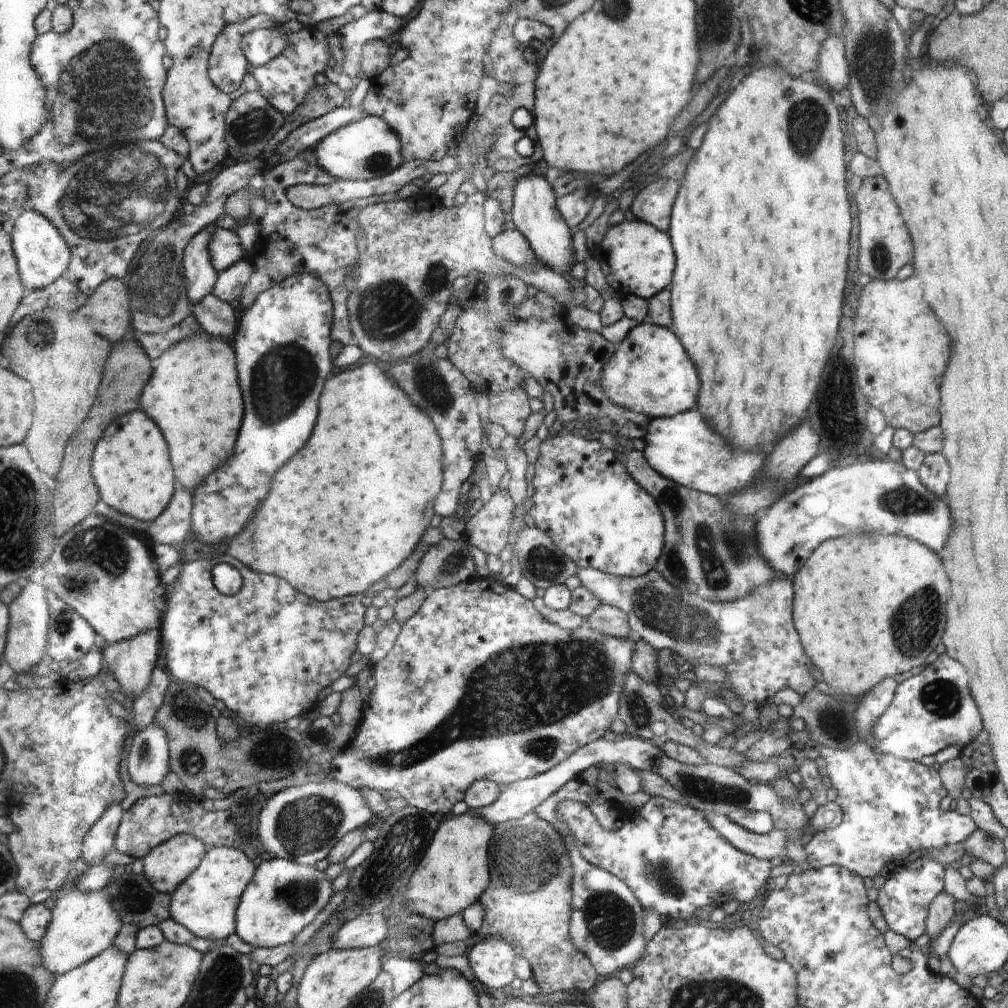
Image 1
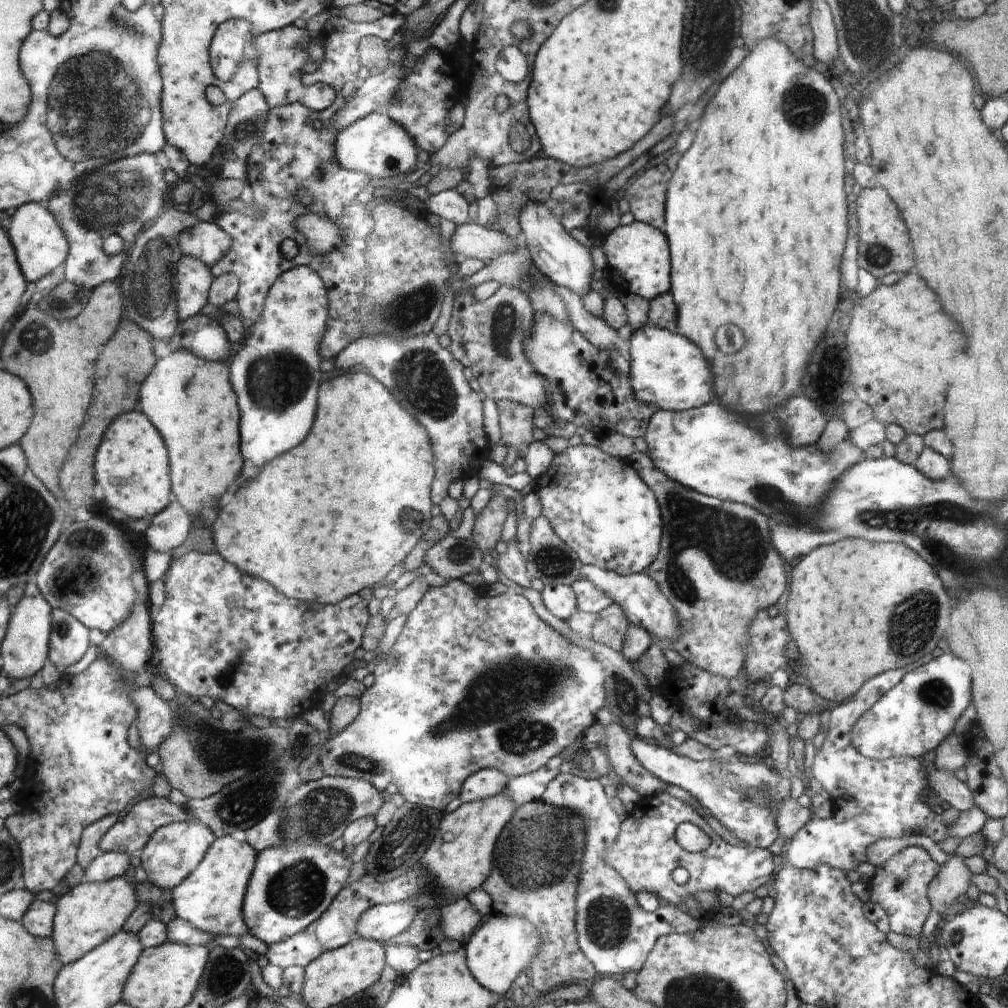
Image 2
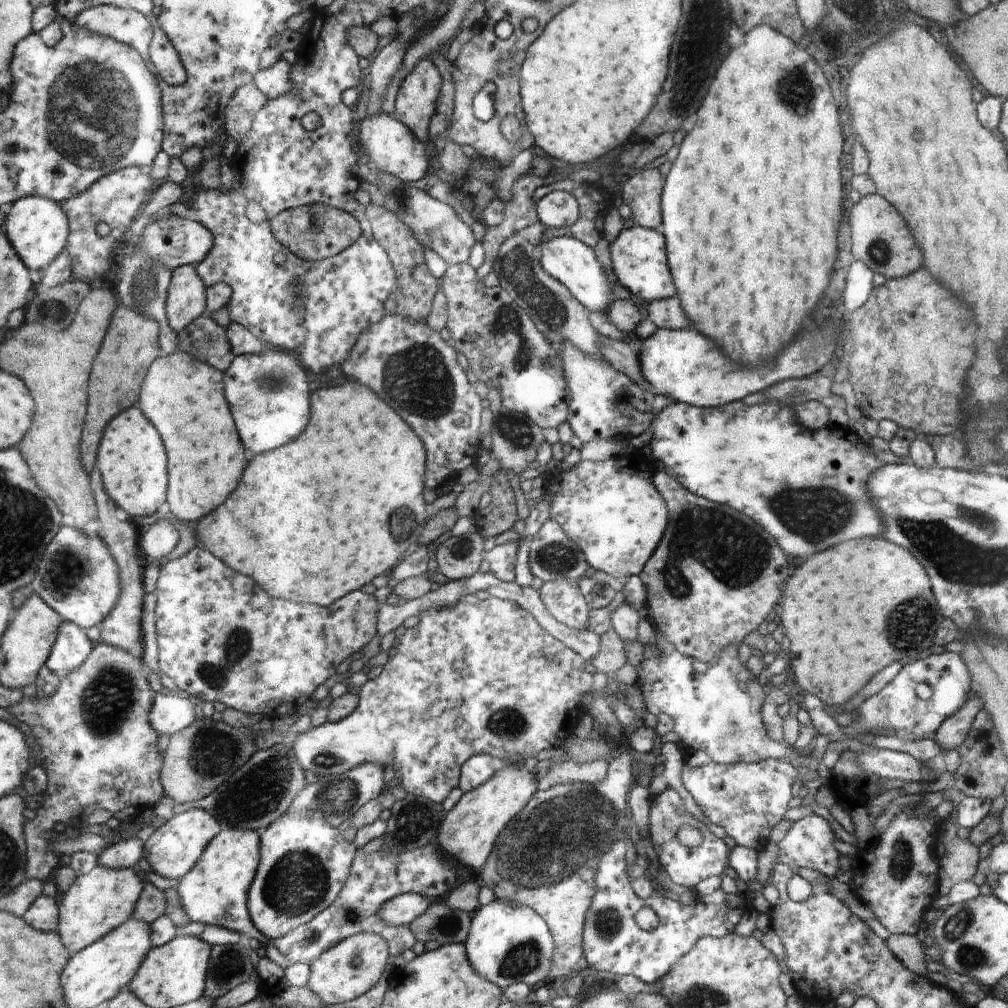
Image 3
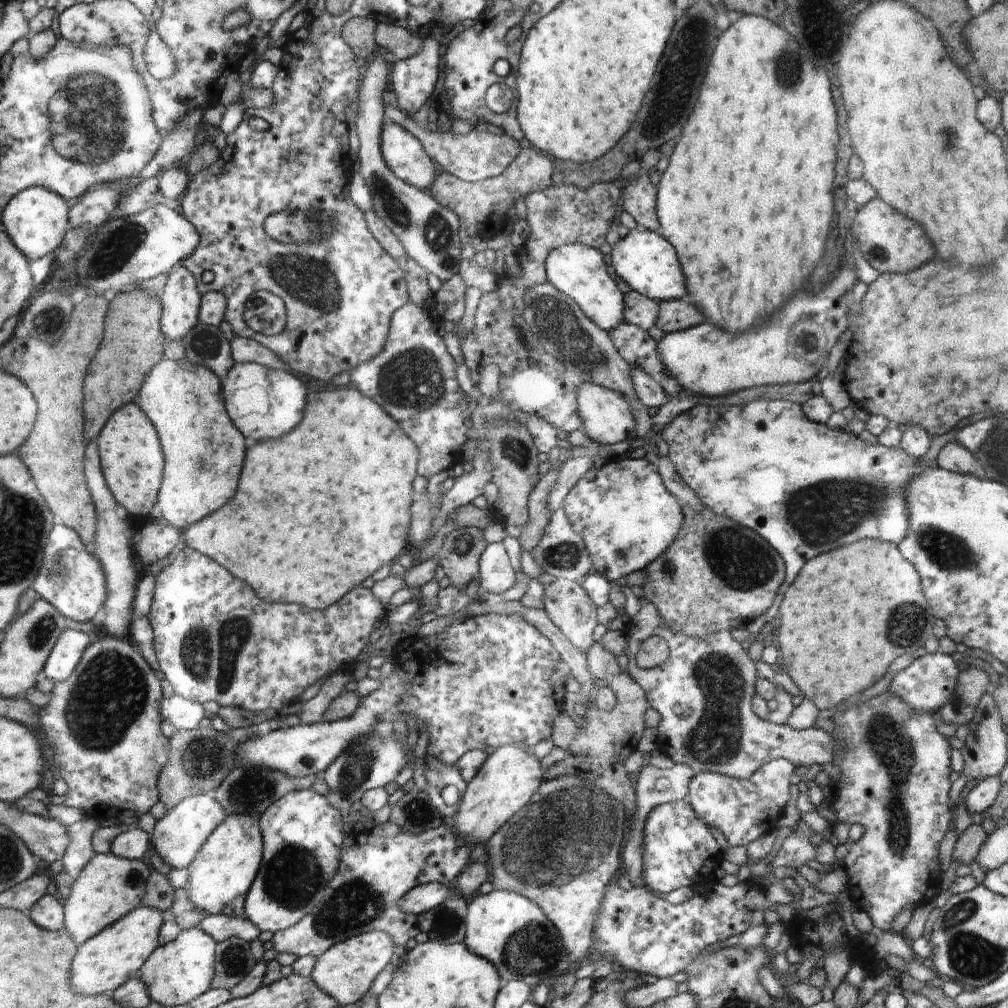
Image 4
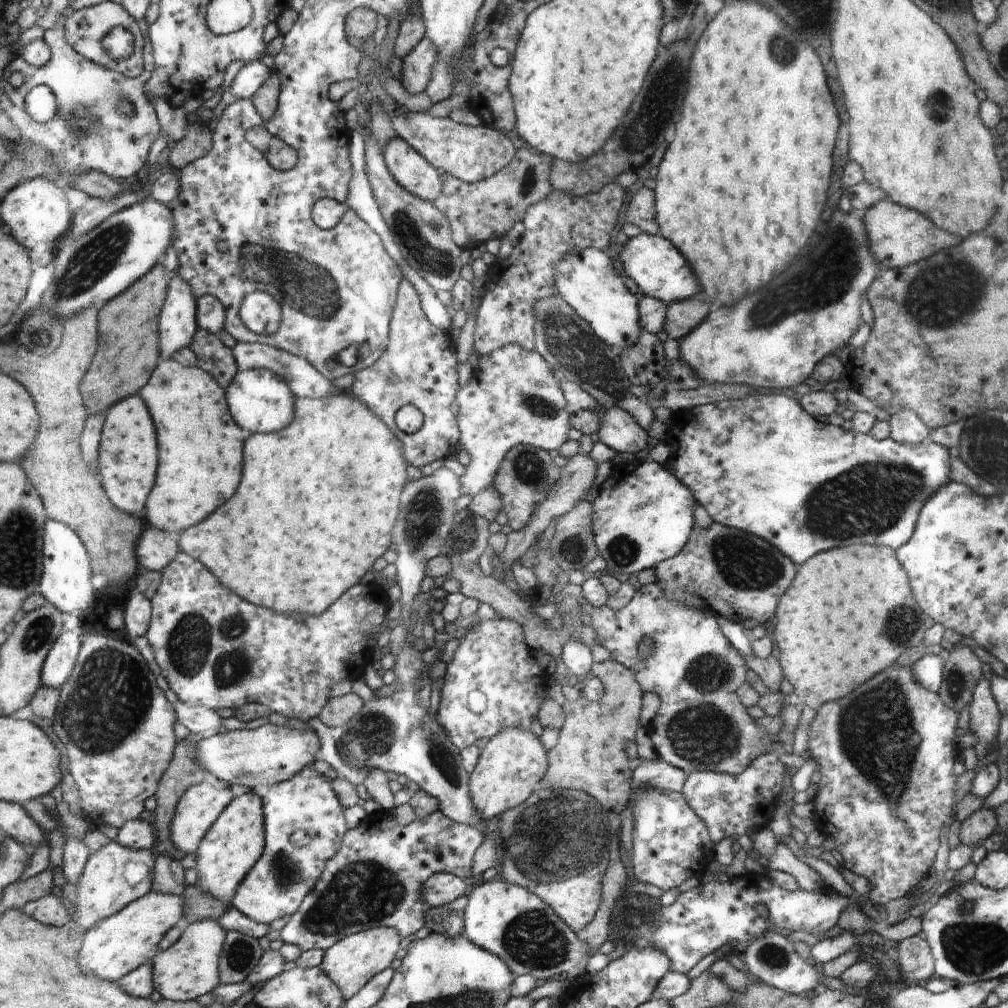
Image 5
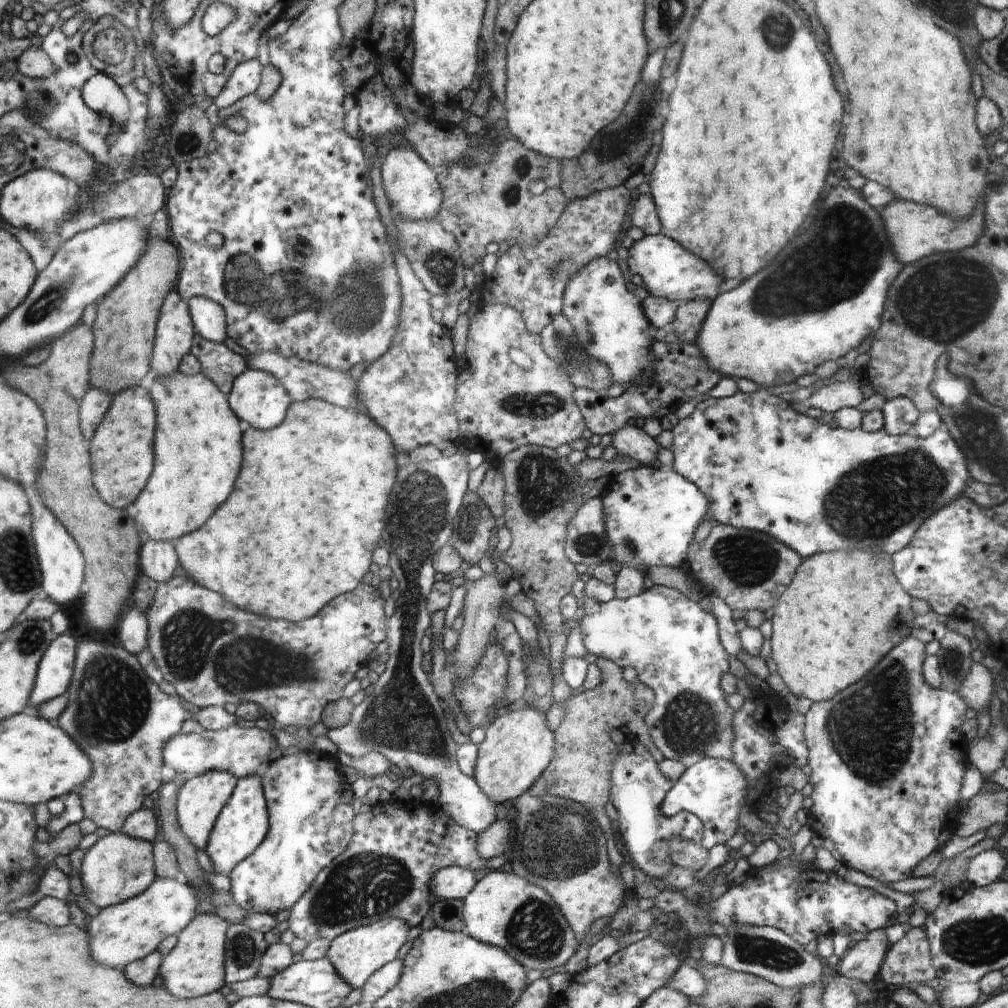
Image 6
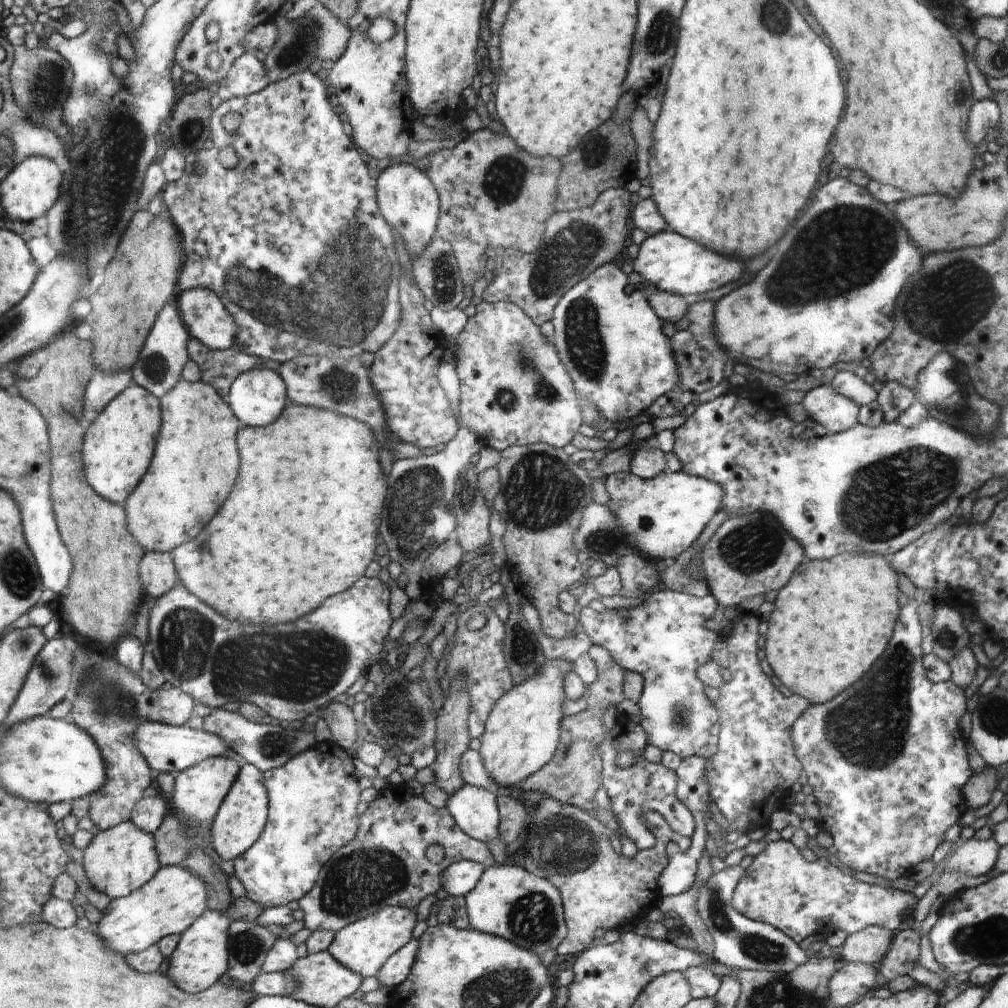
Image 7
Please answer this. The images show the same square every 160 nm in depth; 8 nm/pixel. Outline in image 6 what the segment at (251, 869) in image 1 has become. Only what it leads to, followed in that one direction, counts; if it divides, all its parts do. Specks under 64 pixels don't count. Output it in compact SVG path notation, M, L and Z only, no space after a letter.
M244 776L237 778L236 788L218 819L206 844L206 854L214 866L217 874L228 875L242 860L253 855L266 838L271 827L268 817L268 806L264 797L261 778L257 776Z

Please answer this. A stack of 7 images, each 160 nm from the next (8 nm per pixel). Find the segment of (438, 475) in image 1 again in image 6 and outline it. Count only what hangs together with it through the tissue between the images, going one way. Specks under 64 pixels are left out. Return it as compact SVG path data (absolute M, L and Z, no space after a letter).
M306 400L306 402L292 402L290 416L286 416L286 424L280 424L274 430L248 428L246 430L246 468L240 470L240 476L234 484L232 494L210 516L210 520L202 526L202 530L198 530L192 536L184 536L180 542L175 541L183 568L186 568L186 572L192 570L192 574L188 572L188 576L197 583L202 582L206 588L212 588L212 590L222 592L224 596L230 596L228 600L240 608L246 608L252 612L262 612L272 618L288 618L292 622L300 622L308 616L314 616L336 594L348 592L348 590L353 591L366 578L366 572L377 569L374 564L374 552L378 552L378 548L382 548L384 512L386 512L394 482L398 480L398 468L402 468L402 464L398 464L398 452L394 448L393 438L380 426L378 421L364 410L356 412L351 408L336 408L324 400Z

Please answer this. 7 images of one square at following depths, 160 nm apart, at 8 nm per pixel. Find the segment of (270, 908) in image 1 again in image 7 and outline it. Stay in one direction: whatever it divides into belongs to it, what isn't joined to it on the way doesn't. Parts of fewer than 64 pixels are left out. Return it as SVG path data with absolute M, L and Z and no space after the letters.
M332 741L317 742L309 751L294 756L294 758L290 760L289 763L284 764L284 766L265 771L263 774L264 787L266 788L269 801L268 822L266 822L264 830L262 830L262 834L260 834L260 838L250 846L249 851L239 859L234 859L234 876L236 876L242 886L244 886L247 898L250 898L253 902L258 902L264 909L267 909L268 907L285 906L289 902L294 902L294 900L300 901L306 895L309 895L316 887L317 878L324 865L329 863L329 860L341 847L345 847L346 844L349 844L357 837L356 832L360 830L358 827L358 812L356 812L356 806L358 806L358 800L360 800L360 788L358 788L358 780L356 780L356 776L354 776L354 764L352 764L350 754L348 754L348 751L345 749L342 749L340 745L336 745Z

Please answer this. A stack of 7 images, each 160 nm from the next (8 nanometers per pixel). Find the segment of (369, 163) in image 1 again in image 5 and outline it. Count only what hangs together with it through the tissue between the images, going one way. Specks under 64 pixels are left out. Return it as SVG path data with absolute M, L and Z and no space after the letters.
M394 136L383 146L383 158L390 176L412 196L433 203L439 199L440 176L433 166L402 138Z

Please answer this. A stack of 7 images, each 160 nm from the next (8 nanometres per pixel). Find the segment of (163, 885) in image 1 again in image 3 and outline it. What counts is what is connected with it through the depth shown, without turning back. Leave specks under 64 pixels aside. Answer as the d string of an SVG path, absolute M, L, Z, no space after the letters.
M188 809L156 825L152 836L143 844L144 857L150 864L152 872L168 878L182 878L196 864L208 843L220 834L222 827L209 812Z

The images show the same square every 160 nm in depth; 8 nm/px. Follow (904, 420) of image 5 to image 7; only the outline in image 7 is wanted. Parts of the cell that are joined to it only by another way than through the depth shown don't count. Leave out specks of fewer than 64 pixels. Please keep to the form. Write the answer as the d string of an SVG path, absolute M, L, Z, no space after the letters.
M886 382L877 393L877 404L884 414L883 422L895 422L912 402L917 401L915 392L902 382Z

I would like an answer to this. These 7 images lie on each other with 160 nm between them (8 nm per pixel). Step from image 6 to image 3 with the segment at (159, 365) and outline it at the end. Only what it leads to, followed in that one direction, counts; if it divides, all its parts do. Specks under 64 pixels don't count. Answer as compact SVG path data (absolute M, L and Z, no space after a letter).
M182 265L173 270L167 294L167 317L170 326L179 333L200 318L206 308L204 281L195 265Z

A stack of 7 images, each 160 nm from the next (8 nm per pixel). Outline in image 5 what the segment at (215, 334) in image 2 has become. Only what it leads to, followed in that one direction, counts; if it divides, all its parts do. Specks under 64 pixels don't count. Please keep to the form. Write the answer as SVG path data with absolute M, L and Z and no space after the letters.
M202 329L198 330L189 348L196 356L197 367L216 378L221 388L228 390L239 372L233 350L224 346L218 336Z

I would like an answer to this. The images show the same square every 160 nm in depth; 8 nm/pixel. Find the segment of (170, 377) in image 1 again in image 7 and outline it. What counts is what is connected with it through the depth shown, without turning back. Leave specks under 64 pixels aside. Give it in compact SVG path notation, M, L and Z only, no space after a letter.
M182 379L161 402L166 408L166 428L162 428L162 440L158 440L154 468L138 484L138 492L126 500L125 508L134 540L147 552L146 560L142 560L142 584L146 584L148 596L156 599L166 595L178 580L169 554L192 540L220 510L238 478L240 462L236 448L240 422L212 385Z

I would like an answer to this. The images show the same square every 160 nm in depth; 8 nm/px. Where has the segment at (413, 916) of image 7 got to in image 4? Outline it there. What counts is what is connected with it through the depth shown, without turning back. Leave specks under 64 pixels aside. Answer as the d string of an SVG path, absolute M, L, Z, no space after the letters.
M368 931L335 944L317 957L310 977L324 992L334 997L338 1004L353 1005L369 992L376 976L391 962L392 954L394 944L388 933Z

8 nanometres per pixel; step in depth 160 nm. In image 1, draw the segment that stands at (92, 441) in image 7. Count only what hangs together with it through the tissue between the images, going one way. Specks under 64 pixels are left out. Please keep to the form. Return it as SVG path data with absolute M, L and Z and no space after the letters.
M144 411L129 412L113 420L98 440L92 458L93 479L101 489L103 502L138 520L160 518L175 494L168 451L158 425Z

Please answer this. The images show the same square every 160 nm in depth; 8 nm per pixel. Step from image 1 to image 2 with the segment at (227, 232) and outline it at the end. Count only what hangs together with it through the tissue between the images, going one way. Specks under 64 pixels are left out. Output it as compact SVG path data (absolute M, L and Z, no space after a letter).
M200 221L179 238L182 255L193 256L210 267L214 266L231 246L232 237L214 222Z

